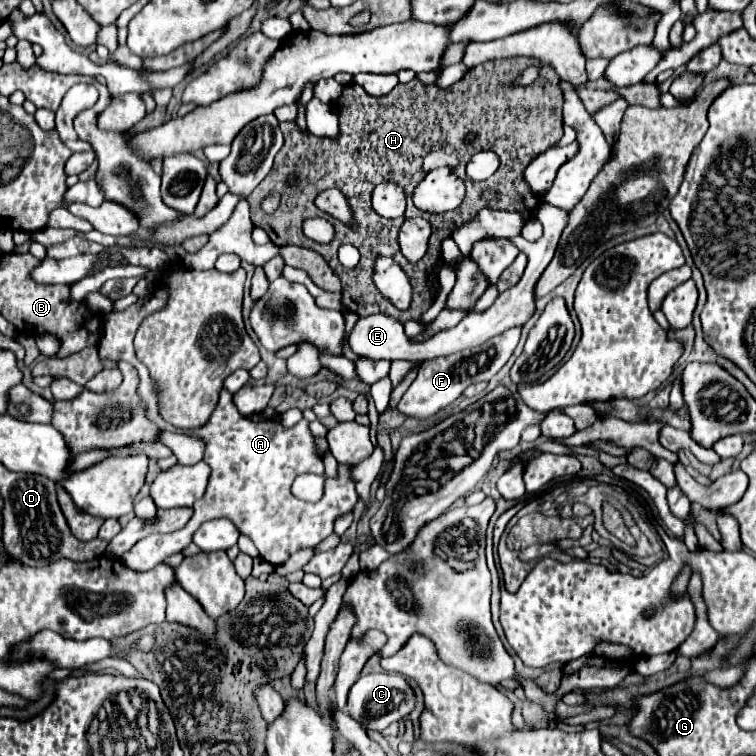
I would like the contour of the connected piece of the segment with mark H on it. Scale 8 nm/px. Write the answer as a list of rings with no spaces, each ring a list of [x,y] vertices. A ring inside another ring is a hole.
[[[517,56],[517,58],[501,58],[501,60],[489,60],[485,64],[479,64],[471,70],[467,70],[467,74],[457,82],[453,84],[451,88],[437,88],[437,86],[425,86],[421,84],[417,78],[411,80],[409,84],[397,84],[389,94],[385,96],[371,96],[367,94],[359,84],[355,82],[349,82],[345,84],[345,92],[341,92],[341,100],[337,100],[335,104],[335,112],[339,116],[339,134],[337,138],[333,140],[327,140],[327,138],[317,138],[313,134],[305,134],[297,128],[297,122],[293,124],[285,124],[281,122],[281,132],[285,136],[285,144],[283,148],[277,152],[275,156],[275,164],[271,168],[271,172],[267,174],[267,178],[253,190],[253,196],[247,198],[249,206],[251,206],[251,220],[255,226],[263,228],[271,242],[277,244],[277,246],[285,246],[285,244],[295,244],[295,246],[305,246],[305,248],[311,248],[315,252],[319,252],[327,262],[329,266],[333,268],[333,272],[339,276],[341,284],[343,284],[343,308],[349,310],[349,312],[355,312],[359,316],[369,316],[369,314],[377,314],[377,308],[381,314],[387,314],[399,322],[405,322],[405,320],[419,320],[421,314],[433,304],[433,296],[429,292],[429,286],[427,286],[427,276],[429,276],[429,270],[437,264],[437,258],[441,254],[441,240],[451,236],[453,230],[461,224],[465,224],[467,220],[473,218],[475,212],[479,212],[481,208],[485,206],[491,206],[495,210],[527,210],[529,216],[535,216],[537,212],[537,206],[539,206],[539,196],[531,192],[531,188],[525,184],[523,180],[523,170],[525,166],[537,156],[541,154],[543,150],[551,148],[561,136],[563,136],[563,122],[561,122],[561,106],[563,106],[563,92],[559,88],[559,76],[553,68],[549,68],[547,64],[541,68],[541,74],[537,78],[535,84],[531,86],[525,86],[525,88],[513,88],[511,82],[513,78],[517,78],[527,66],[531,64],[537,64],[537,58],[527,58],[527,56]],[[467,134],[477,134],[477,138],[473,142],[465,142],[465,136]],[[435,146],[461,146],[461,152],[459,152],[459,162],[461,162],[461,168],[471,160],[473,154],[481,152],[481,150],[495,150],[501,164],[497,168],[497,172],[483,180],[483,182],[475,182],[471,178],[467,178],[465,174],[465,168],[463,170],[457,170],[457,174],[465,180],[467,184],[467,194],[465,194],[465,200],[463,204],[457,208],[457,210],[451,210],[451,212],[445,212],[445,214],[427,214],[427,212],[421,212],[419,208],[413,206],[413,200],[411,200],[411,194],[413,194],[413,188],[419,184],[419,180],[425,178],[425,172],[423,172],[423,158],[433,152]],[[381,182],[395,182],[399,184],[403,190],[405,190],[405,196],[407,196],[407,210],[405,210],[405,218],[411,218],[411,216],[423,216],[429,220],[431,224],[431,238],[429,238],[429,248],[427,248],[427,254],[417,262],[417,264],[411,264],[409,260],[405,260],[405,256],[399,252],[399,242],[397,242],[397,232],[403,224],[403,218],[397,218],[397,220],[387,220],[387,218],[381,218],[375,214],[375,210],[371,208],[371,192],[377,184]],[[325,188],[339,188],[343,192],[345,198],[349,198],[349,206],[351,206],[351,212],[353,212],[353,226],[347,226],[343,224],[341,220],[329,216],[327,212],[321,212],[317,206],[315,206],[315,196],[325,190]],[[485,190],[495,190],[497,192],[497,198],[495,200],[483,200],[481,194]],[[267,192],[279,192],[281,194],[281,204],[279,208],[275,210],[275,214],[267,216],[265,212],[259,210],[259,204],[261,200],[267,196]],[[315,216],[321,216],[321,218],[327,218],[333,226],[335,226],[335,240],[331,244],[319,244],[319,242],[313,242],[309,238],[305,238],[305,234],[301,232],[301,224],[303,220],[307,218],[315,218]],[[341,244],[353,244],[355,248],[359,248],[361,252],[361,262],[355,266],[355,268],[343,268],[341,262],[337,260],[337,250]],[[383,254],[383,256],[391,256],[397,260],[397,264],[409,274],[411,278],[411,284],[413,284],[413,304],[407,312],[401,312],[397,310],[389,300],[385,300],[377,288],[373,286],[373,262],[375,258]]]

